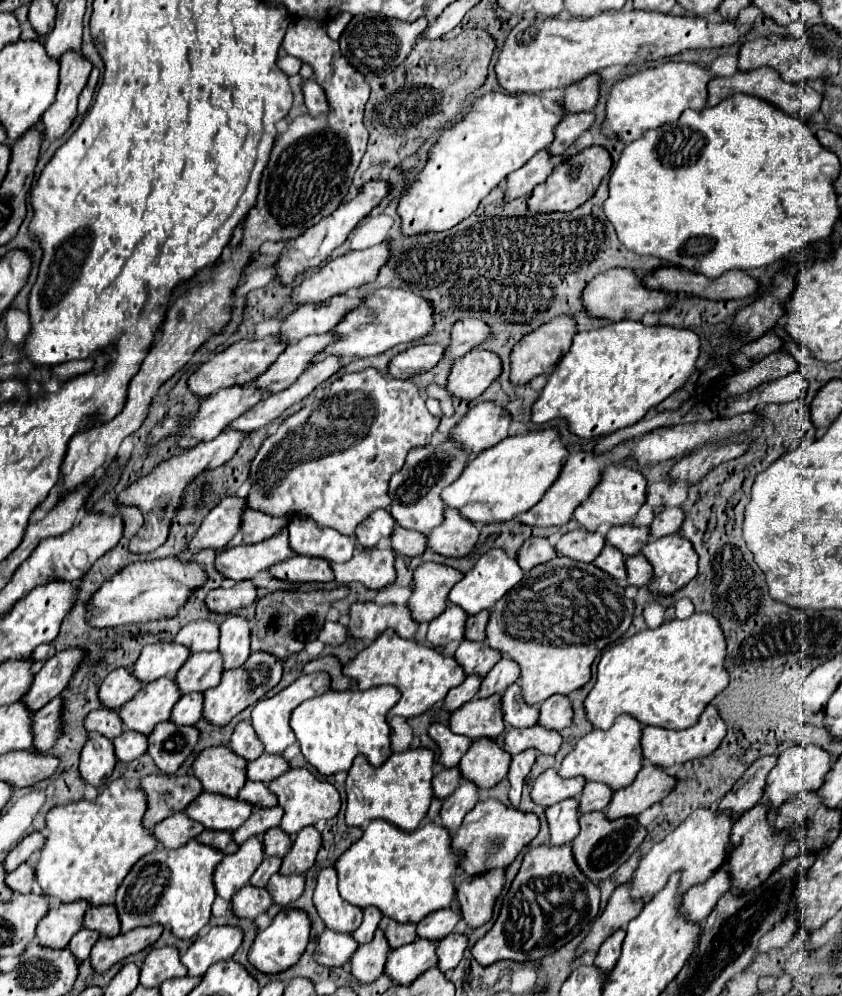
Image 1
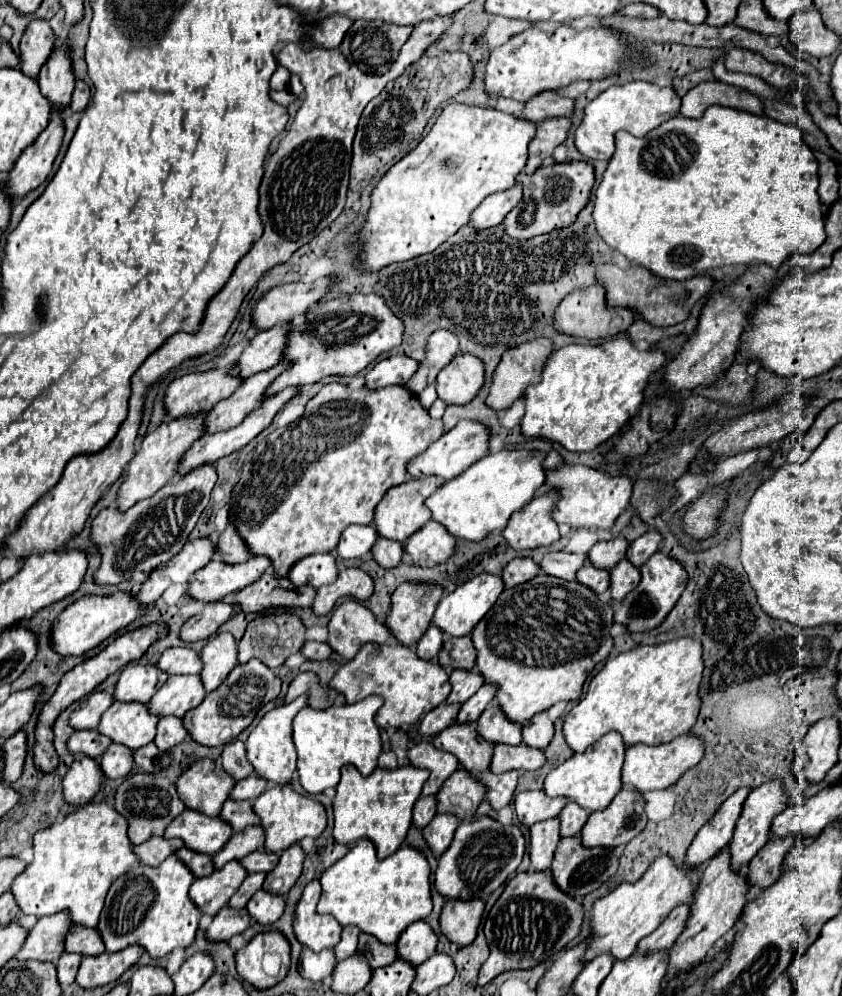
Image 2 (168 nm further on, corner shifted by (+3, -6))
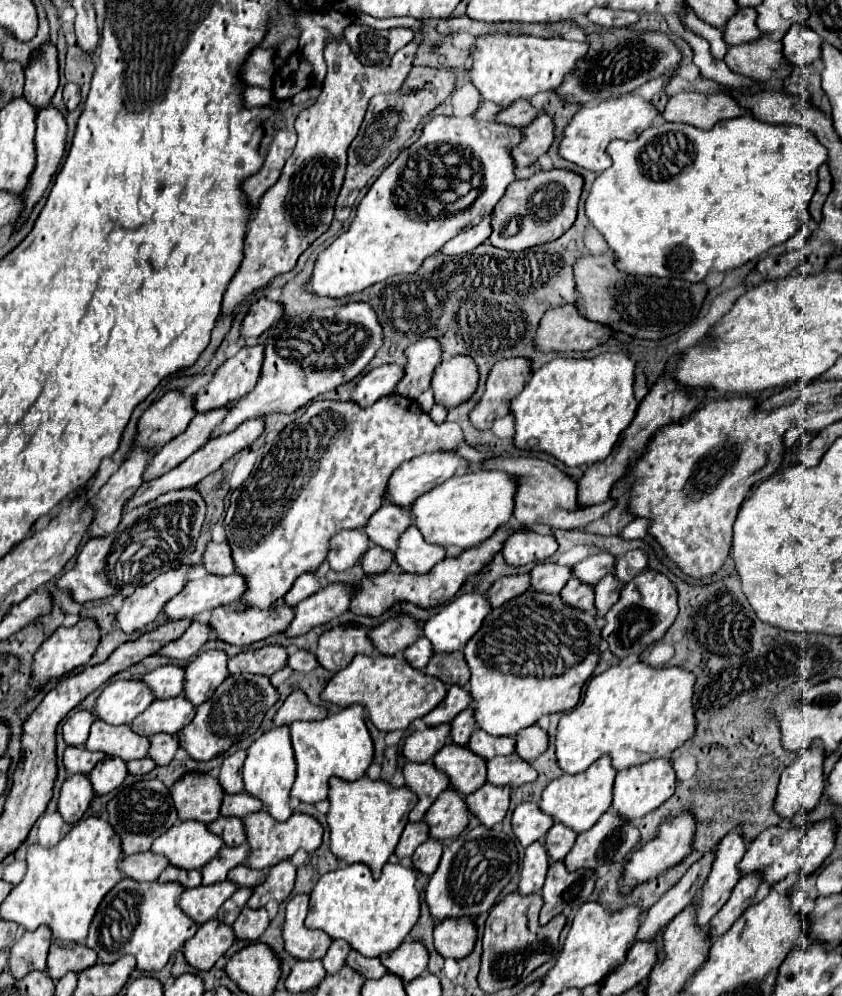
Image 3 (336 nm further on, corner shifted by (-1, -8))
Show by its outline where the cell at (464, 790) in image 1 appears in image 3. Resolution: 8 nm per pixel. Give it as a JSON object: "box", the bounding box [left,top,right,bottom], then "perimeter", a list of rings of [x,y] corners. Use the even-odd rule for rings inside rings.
{"box":[413,838,443,876],"perimeter":[[[427,838],[413,854],[413,868],[431,876],[437,870],[437,864],[441,860],[441,852],[443,852],[443,842]]]}

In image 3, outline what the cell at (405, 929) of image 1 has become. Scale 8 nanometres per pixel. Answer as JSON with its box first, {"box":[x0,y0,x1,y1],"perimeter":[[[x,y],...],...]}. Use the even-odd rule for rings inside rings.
{"box":[347,950,387,978],"perimeter":[[[353,950],[347,956],[347,966],[357,970],[365,978],[381,978],[387,974],[385,966],[381,964],[379,958],[367,958],[367,956],[361,956],[359,952],[353,952]]]}

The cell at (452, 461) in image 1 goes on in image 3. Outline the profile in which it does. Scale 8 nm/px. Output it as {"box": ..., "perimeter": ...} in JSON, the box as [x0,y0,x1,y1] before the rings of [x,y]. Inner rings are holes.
{"box":[365,502,413,550],"perimeter":[[[385,502],[367,522],[365,534],[371,542],[379,544],[385,550],[397,548],[397,536],[409,528],[413,520],[409,520],[409,506],[397,506],[391,502]]]}

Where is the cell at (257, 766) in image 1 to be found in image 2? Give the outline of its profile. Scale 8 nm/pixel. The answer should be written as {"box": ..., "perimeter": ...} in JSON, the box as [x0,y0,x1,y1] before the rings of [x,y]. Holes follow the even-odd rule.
{"box":[229,774,267,800],"perimeter":[[[251,774],[245,780],[235,784],[235,788],[231,790],[229,798],[231,800],[253,800],[265,790],[267,790],[267,782],[261,782],[261,778],[253,778],[253,774]]]}

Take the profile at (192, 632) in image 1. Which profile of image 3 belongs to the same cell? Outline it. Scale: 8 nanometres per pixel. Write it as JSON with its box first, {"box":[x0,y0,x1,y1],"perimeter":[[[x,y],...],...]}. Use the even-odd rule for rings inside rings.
{"box":[143,664,185,698],"perimeter":[[[165,664],[163,668],[147,672],[143,680],[149,684],[155,698],[179,696],[185,688],[185,668],[177,664]]]}

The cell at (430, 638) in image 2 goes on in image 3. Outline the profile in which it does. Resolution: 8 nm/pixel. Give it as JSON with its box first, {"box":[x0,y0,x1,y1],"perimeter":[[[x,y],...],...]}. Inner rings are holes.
{"box":[403,636,433,670],"perimeter":[[[421,636],[413,646],[409,646],[403,656],[407,658],[407,662],[413,666],[413,668],[419,668],[423,670],[425,664],[429,664],[431,656],[433,656],[433,646],[429,644],[429,640],[425,640],[425,636]]]}

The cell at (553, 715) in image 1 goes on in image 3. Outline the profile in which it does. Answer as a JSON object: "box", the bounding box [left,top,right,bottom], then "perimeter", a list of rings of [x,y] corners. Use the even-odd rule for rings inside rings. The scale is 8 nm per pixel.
{"box":[515,724,549,760],"perimeter":[[[533,724],[521,730],[515,736],[515,740],[517,740],[517,752],[523,760],[535,760],[549,746],[549,734],[539,724]]]}

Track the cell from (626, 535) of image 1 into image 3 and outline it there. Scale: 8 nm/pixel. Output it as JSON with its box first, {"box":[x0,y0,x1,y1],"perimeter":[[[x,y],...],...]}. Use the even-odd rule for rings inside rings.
{"box":[573,552,615,584],"perimeter":[[[599,552],[599,554],[593,554],[593,556],[585,558],[583,562],[575,564],[573,574],[585,584],[597,584],[607,572],[613,572],[613,564],[615,564],[613,554]]]}

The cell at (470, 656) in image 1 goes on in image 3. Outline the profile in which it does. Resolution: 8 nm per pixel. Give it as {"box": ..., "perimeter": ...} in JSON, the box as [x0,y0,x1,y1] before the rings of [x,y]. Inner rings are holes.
{"box":[423,684,471,726],"perimeter":[[[453,684],[453,686],[449,686],[449,692],[447,692],[445,700],[437,708],[433,708],[433,712],[429,712],[429,716],[423,716],[423,720],[427,722],[427,726],[437,726],[437,724],[443,724],[443,722],[451,722],[469,704],[471,704],[471,696],[467,694],[467,690]]]}

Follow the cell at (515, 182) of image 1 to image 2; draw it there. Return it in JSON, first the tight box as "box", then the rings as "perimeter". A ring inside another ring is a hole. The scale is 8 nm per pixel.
{"box":[469,186,521,230],"perimeter":[[[513,186],[509,190],[485,198],[485,202],[481,202],[477,210],[473,210],[469,218],[469,226],[475,230],[487,230],[501,224],[505,214],[513,210],[513,206],[517,206],[519,200],[521,200],[521,186]]]}

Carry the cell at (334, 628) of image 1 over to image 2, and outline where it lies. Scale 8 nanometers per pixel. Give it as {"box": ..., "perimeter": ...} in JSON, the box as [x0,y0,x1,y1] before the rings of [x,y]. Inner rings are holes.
{"box":[301,642,333,662],"perimeter":[[[305,642],[305,646],[301,648],[301,654],[303,654],[307,660],[317,660],[317,662],[321,662],[321,660],[327,660],[327,658],[333,654],[333,650],[331,650],[329,644],[325,644],[325,642]]]}

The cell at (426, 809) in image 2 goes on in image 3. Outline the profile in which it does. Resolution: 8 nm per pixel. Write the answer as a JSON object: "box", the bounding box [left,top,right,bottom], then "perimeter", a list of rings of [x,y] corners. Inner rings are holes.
{"box":[395,820,429,858],"perimeter":[[[419,820],[419,822],[409,822],[401,834],[401,840],[397,844],[397,850],[395,854],[399,858],[403,856],[411,856],[415,852],[415,848],[419,844],[423,844],[425,840],[429,838],[429,826],[425,824],[425,820]]]}

